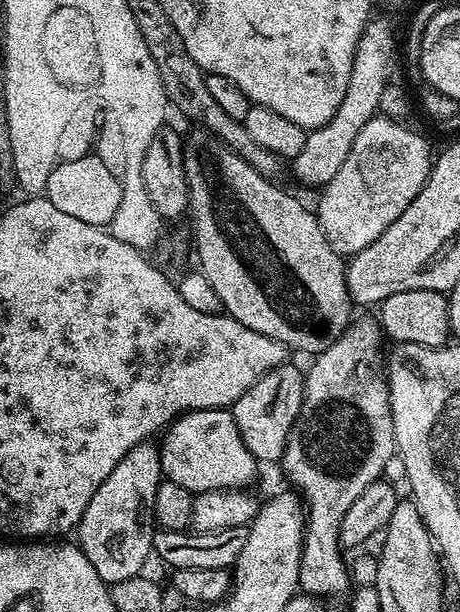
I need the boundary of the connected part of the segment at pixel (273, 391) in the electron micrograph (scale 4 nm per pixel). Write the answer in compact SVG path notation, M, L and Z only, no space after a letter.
M285 363L258 379L250 391L246 391L230 407L234 423L238 423L238 431L257 462L279 462L284 455L284 448L288 442L290 431L300 414L300 408L304 402L304 378L303 368Z

